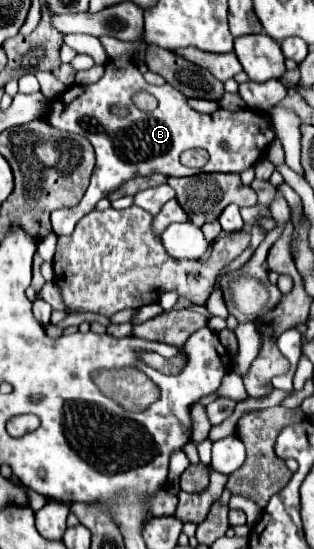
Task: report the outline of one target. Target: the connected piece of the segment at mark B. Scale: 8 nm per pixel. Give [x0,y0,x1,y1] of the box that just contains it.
[47,54,277,236]

